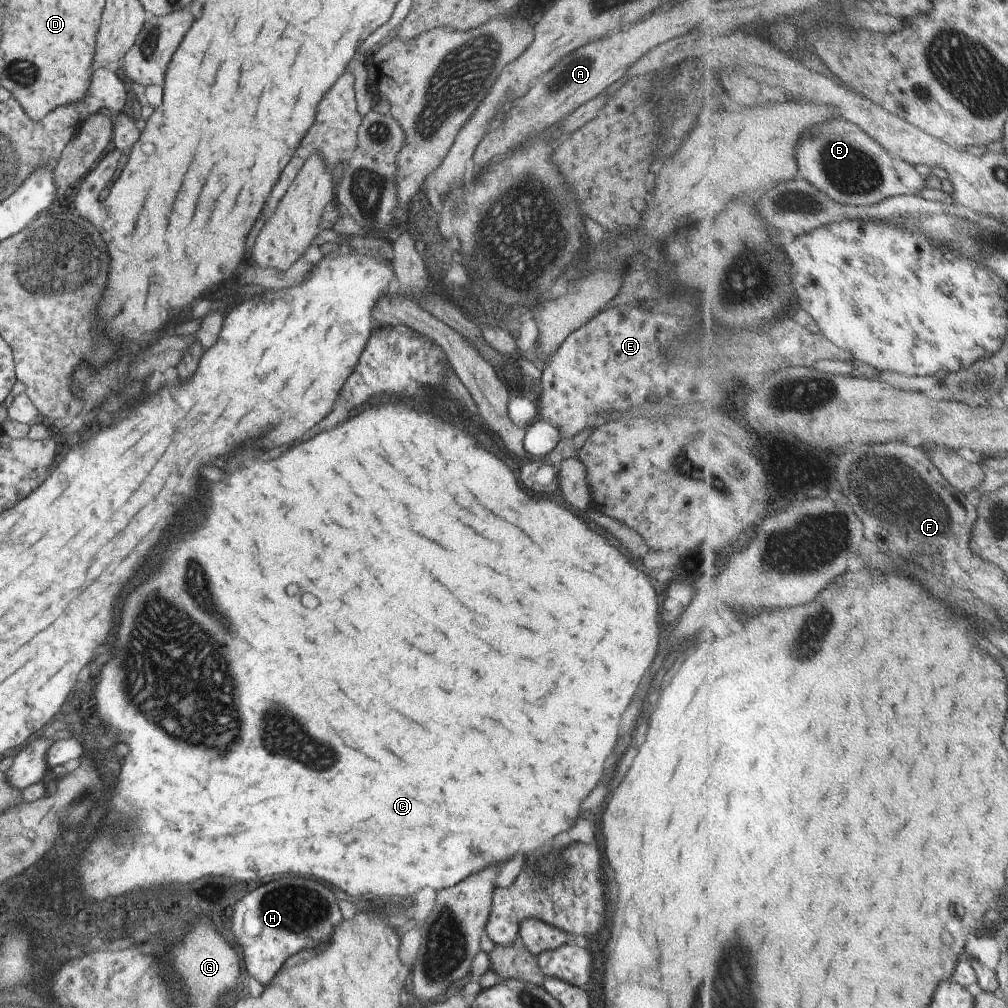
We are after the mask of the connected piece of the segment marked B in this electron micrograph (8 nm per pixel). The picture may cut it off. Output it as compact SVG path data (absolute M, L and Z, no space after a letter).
M835 120L821 124L817 130L815 138L803 140L799 148L799 166L803 176L835 202L868 207L888 197L915 194L922 184L927 187L913 165L895 158L855 123Z

